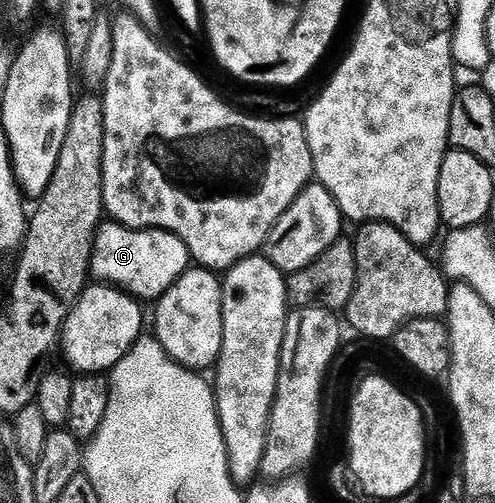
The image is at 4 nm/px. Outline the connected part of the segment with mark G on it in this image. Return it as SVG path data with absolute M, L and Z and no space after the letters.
M106 219L98 226L94 237L90 271L99 282L109 283L142 303L154 303L191 265L188 247L176 235L163 229L129 229L113 219Z

